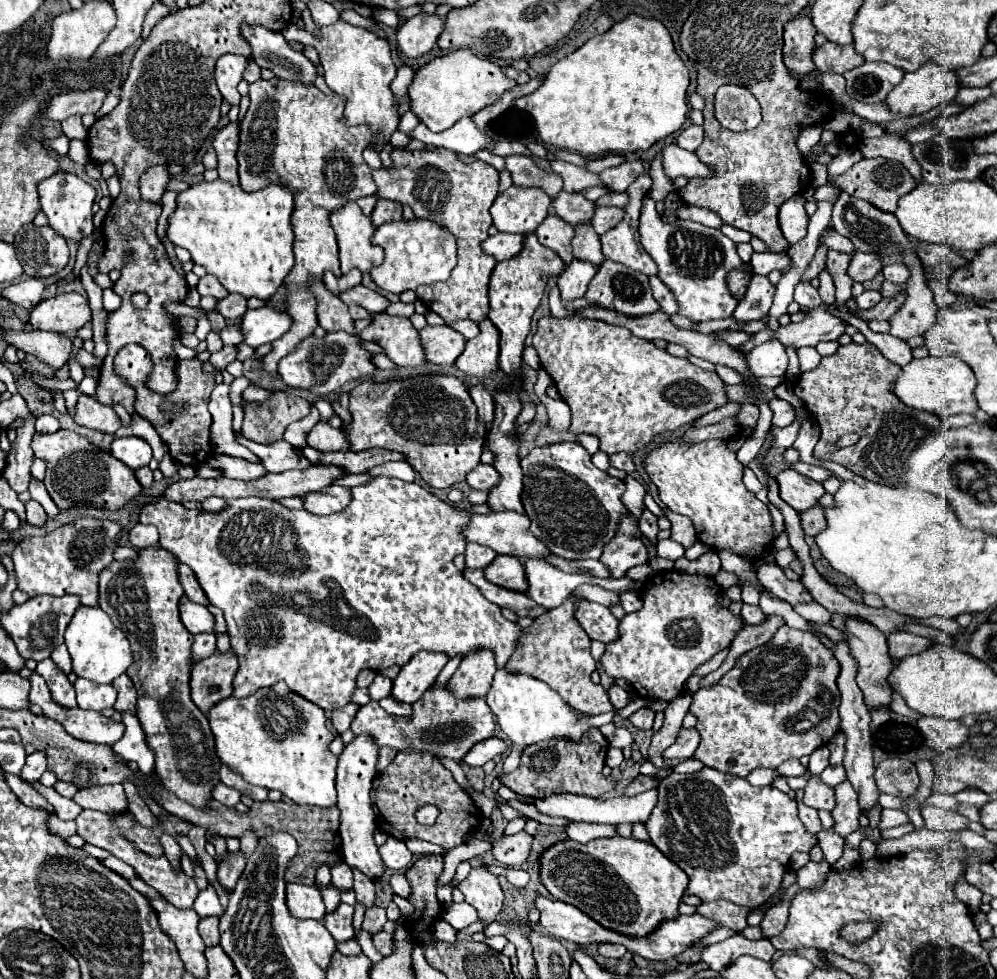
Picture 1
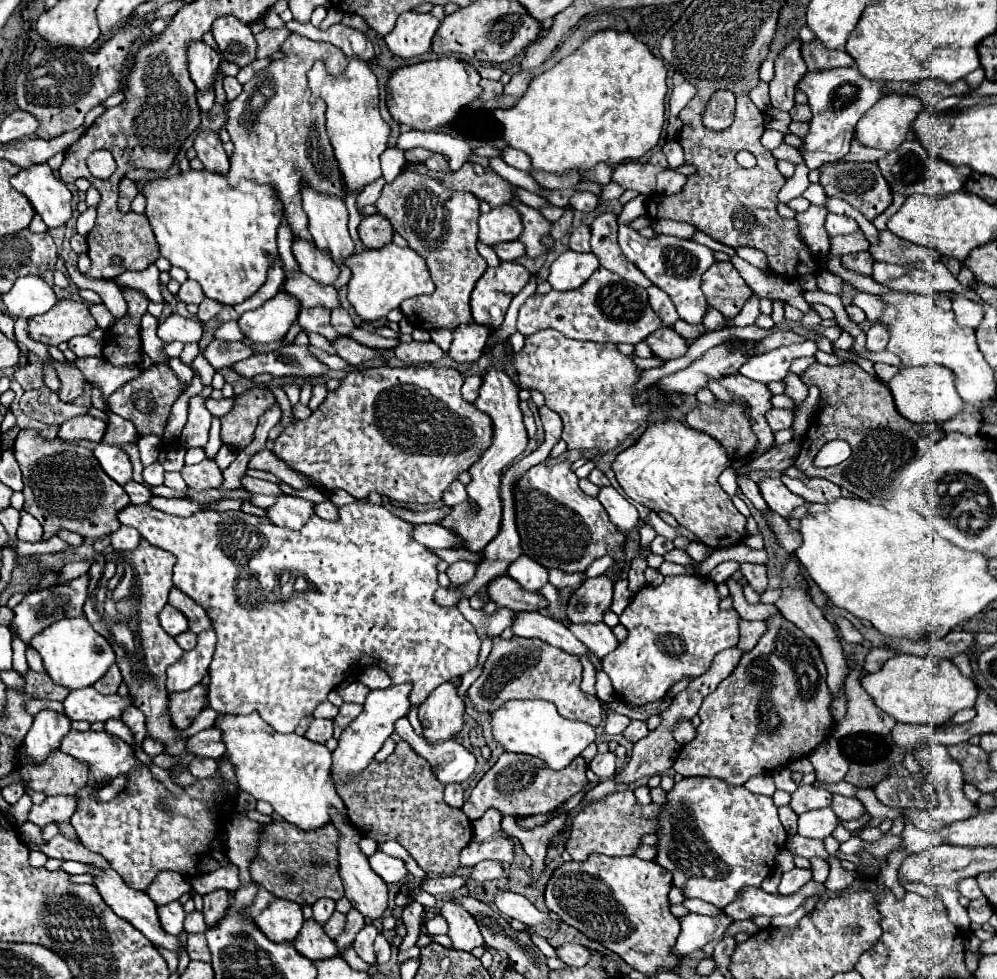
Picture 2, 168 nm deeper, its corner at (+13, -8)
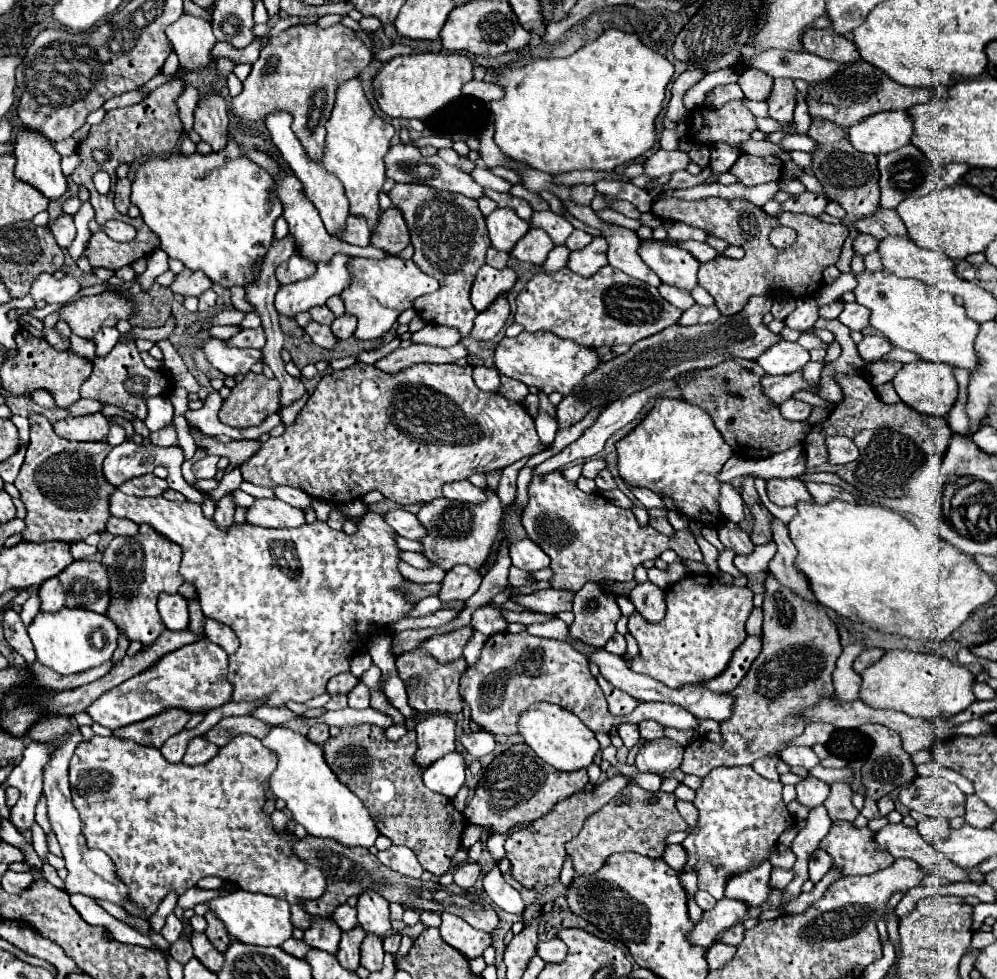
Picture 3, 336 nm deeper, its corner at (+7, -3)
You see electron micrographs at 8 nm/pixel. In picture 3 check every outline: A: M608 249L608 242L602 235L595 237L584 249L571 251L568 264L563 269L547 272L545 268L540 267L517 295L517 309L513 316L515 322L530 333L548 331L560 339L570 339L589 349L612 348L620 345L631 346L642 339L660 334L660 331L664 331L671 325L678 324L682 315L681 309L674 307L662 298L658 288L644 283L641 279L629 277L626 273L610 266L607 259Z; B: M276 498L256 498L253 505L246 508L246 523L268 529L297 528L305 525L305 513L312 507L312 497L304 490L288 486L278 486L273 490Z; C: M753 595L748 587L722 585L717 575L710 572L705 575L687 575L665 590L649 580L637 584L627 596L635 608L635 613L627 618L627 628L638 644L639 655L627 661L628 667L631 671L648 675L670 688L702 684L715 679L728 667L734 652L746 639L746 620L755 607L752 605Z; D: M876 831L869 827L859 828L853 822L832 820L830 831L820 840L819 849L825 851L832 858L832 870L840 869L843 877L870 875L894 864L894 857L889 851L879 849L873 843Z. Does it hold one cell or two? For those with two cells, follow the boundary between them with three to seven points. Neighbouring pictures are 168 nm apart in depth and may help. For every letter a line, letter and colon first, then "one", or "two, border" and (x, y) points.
A: two, border (607, 264), (589, 276), (577, 274), (567, 266)
B: two, border (276, 498), (299, 508), (304, 513)
C: two, border (665, 590), (664, 601), (666, 609), (661, 619), (651, 622), (635, 612)
D: one

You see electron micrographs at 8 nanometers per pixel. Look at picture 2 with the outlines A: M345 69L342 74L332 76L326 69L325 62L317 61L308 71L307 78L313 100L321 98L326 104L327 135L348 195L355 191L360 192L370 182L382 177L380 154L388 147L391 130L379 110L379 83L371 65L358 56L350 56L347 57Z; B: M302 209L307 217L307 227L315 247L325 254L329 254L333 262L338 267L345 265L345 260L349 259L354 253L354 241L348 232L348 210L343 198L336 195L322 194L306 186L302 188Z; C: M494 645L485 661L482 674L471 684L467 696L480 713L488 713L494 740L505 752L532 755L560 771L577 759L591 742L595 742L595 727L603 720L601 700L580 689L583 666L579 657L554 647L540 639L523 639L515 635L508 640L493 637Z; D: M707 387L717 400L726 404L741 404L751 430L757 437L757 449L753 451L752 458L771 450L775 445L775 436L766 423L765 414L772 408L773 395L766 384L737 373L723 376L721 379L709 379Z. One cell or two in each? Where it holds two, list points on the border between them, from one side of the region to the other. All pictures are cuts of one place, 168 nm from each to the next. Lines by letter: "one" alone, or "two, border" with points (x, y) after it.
A: one
B: one
C: two, border (488, 713), (510, 699), (538, 698), (551, 702), (561, 715), (570, 720), (595, 726)
D: one

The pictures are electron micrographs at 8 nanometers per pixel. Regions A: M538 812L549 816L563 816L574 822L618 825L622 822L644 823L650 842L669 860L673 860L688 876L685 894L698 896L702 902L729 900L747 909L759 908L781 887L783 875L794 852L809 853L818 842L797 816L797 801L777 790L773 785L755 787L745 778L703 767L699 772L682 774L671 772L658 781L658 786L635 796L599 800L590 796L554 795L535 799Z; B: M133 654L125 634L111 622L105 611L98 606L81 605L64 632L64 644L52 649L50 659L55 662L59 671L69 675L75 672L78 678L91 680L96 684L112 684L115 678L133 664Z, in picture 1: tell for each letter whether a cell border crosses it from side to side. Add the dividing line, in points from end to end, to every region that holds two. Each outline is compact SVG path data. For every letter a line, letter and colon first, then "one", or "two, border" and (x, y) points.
A: two, border (656, 787), (657, 801), (645, 823)
B: two, border (64, 642), (64, 646), (70, 656), (72, 671)

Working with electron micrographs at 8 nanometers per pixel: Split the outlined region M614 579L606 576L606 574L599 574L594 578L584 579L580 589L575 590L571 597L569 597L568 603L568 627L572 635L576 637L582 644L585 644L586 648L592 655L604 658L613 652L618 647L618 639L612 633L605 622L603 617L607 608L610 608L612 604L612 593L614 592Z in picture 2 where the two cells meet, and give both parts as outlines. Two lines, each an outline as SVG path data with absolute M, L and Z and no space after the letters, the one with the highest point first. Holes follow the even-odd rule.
M606 574L584 579L580 589L569 597L569 623L603 622L605 611L613 601L614 585L614 579Z
M605 622L597 623L569 623L572 635L576 637L592 655L604 658L618 647L618 639Z

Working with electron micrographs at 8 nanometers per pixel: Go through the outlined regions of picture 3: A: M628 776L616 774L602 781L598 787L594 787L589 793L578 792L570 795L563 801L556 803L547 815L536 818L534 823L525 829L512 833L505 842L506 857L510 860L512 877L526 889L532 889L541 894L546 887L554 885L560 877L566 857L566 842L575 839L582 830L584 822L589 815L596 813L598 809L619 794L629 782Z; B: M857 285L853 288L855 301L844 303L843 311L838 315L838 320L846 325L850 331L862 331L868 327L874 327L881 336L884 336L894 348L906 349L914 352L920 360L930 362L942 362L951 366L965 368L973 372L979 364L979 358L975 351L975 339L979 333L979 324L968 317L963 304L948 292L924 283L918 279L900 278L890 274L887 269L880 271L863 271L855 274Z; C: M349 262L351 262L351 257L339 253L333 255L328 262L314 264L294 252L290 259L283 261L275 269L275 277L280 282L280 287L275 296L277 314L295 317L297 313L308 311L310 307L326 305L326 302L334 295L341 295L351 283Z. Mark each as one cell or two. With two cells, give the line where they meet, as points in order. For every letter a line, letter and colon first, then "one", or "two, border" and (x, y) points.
A: one
B: two, border (855, 301), (870, 311), (869, 324)
C: two, border (316, 264), (315, 270), (310, 276), (302, 280), (280, 285)

